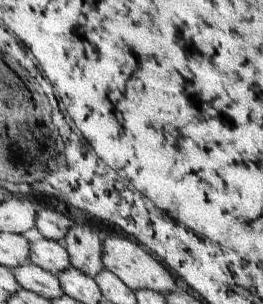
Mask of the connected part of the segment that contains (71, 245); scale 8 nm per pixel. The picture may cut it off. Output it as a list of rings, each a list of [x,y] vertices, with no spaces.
[[[74,224],[63,236],[60,244],[69,255],[69,263],[74,268],[94,278],[105,269],[102,261],[103,241],[101,235],[88,225]]]

